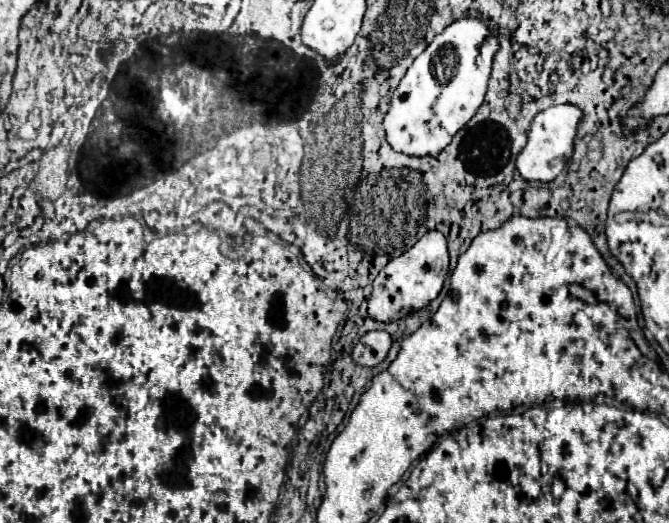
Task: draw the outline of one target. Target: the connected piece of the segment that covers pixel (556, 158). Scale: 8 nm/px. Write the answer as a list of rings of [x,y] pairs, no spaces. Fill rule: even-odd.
[[[574,104],[550,106],[542,112],[538,112],[536,118],[532,120],[532,126],[528,132],[528,144],[524,146],[524,150],[520,152],[520,156],[516,160],[518,172],[526,180],[540,180],[540,182],[554,180],[562,172],[562,168],[566,166],[568,158],[574,152],[574,138],[576,138],[582,116],[584,116],[582,110]]]

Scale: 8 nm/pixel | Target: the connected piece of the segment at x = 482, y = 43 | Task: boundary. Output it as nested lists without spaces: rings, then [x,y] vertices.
[[[468,10],[464,18],[454,20],[436,34],[428,48],[412,62],[392,96],[392,104],[384,118],[388,144],[396,152],[410,156],[438,154],[444,150],[484,102],[492,58],[498,50],[500,42],[490,20],[482,18],[476,10]]]

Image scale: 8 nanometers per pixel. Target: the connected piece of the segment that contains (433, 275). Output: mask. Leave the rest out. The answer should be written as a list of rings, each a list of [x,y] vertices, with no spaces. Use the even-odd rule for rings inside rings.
[[[438,230],[426,232],[410,250],[388,262],[374,278],[374,288],[368,300],[368,314],[378,322],[394,322],[410,312],[428,306],[442,290],[448,274],[448,248],[446,238]]]

